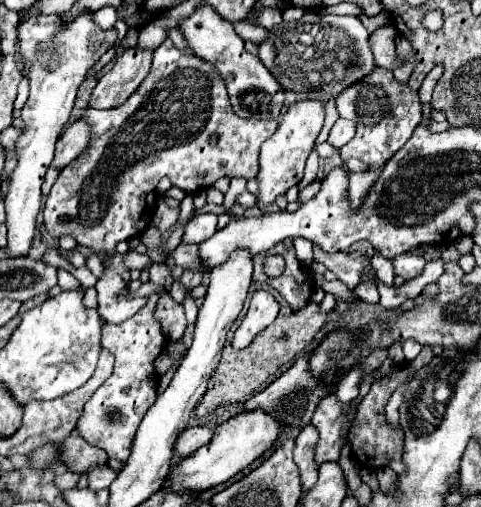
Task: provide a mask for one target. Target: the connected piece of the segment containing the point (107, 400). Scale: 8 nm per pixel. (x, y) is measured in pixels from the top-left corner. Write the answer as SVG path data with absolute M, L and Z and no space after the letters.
M152 294L148 296L146 306L140 308L132 318L128 318L128 322L122 322L118 326L112 326L112 324L102 326L102 348L114 354L116 358L114 372L86 402L84 412L76 426L76 430L86 442L106 450L110 458L116 458L120 462L128 460L134 434L146 410L156 400L156 382L148 382L148 380L154 376L152 362L166 344L160 324L152 316L156 302L158 302L158 296Z

